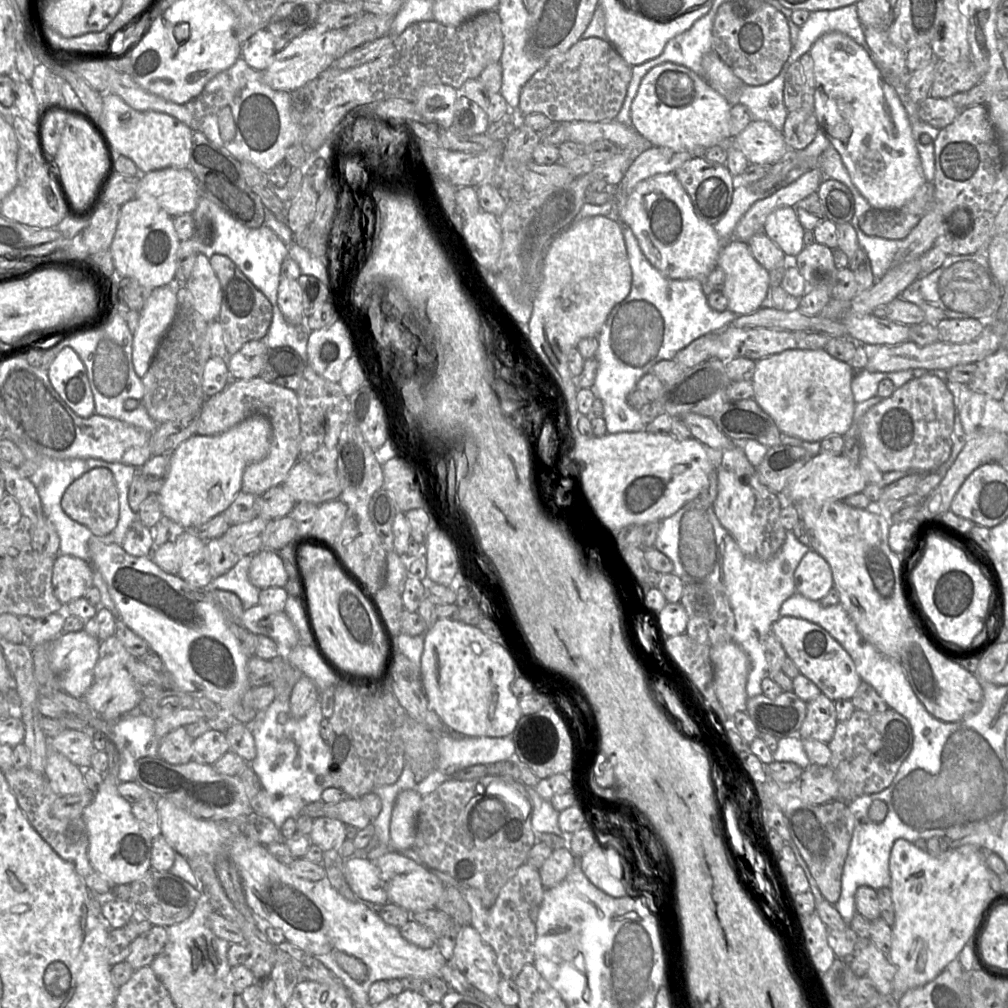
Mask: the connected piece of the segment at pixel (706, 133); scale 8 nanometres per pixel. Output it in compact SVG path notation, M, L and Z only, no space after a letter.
M666 62L652 68L641 80L631 105L633 128L657 147L678 151L706 151L720 145L727 151L726 166L732 177L743 173L750 165L745 155L730 137L731 105L710 83L689 68Z

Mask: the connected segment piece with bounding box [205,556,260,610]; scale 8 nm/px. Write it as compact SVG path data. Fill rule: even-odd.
M243 556L225 574L213 578L205 590L224 590L234 593L241 600L244 610L258 604L260 589L249 581L248 571L252 556Z

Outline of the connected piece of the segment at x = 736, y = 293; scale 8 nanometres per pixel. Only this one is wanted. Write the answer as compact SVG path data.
M736 239L725 244L720 252L717 267L725 274L722 293L727 298L727 309L737 316L748 315L763 307L768 296L769 272L754 258L748 244Z

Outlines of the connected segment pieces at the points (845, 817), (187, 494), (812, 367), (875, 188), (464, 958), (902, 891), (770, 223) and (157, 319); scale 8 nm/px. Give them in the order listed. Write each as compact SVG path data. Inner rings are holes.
M833 800L820 805L799 806L784 814L791 839L806 862L821 894L828 902L835 904L841 894L843 867L856 825L848 802Z
M254 414L223 433L212 436L195 434L182 442L168 455L168 470L157 492L163 517L178 523L184 529L189 529L222 514L241 492L243 473L246 467L267 456L271 437L272 427L269 419L263 415Z
M824 348L788 349L756 361L752 377L752 399L774 420L782 434L808 442L820 442L829 435L843 436L851 427L855 407L851 392L854 373L850 364L833 358Z
M841 32L818 38L808 52L813 60L815 115L831 146L839 153L849 176L872 208L897 210L910 201L926 179L909 117L897 93L886 83L868 51Z
M472 925L463 926L451 962L474 987L489 997L498 997L501 974L496 955Z
M897 839L894 842L889 870L895 921L888 958L896 969L892 995L897 1001L908 990L934 980L950 962L957 959L968 941L973 939L988 900L996 893L990 886L990 871L985 863L985 851L990 850L977 846L961 846L944 856L933 857L905 839Z
M781 207L771 212L764 223L763 232L789 259L795 258L804 248L804 232L795 207Z
M173 284L150 292L133 333L132 362L140 378L147 373L163 336L174 328L176 314L177 294Z

